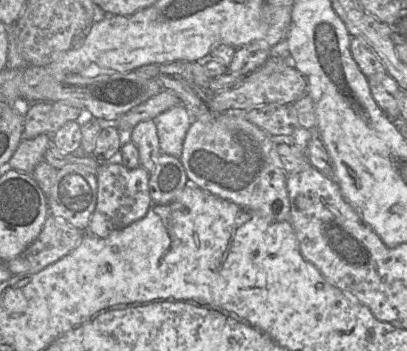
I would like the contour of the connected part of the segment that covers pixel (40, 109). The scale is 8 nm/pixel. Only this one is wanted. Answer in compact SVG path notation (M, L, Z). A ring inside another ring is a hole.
M36 102L25 108L23 139L32 139L40 134L53 135L69 121L76 121L83 110L65 102Z

